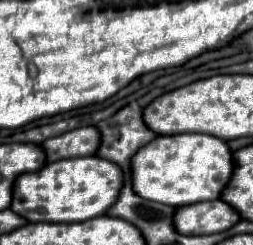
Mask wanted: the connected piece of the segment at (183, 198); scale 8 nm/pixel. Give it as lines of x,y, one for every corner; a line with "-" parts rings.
174,134
156,136
142,146
130,160
134,192
152,202
168,206
186,206
202,200
220,198
228,176
232,176
232,152
224,140
210,134

